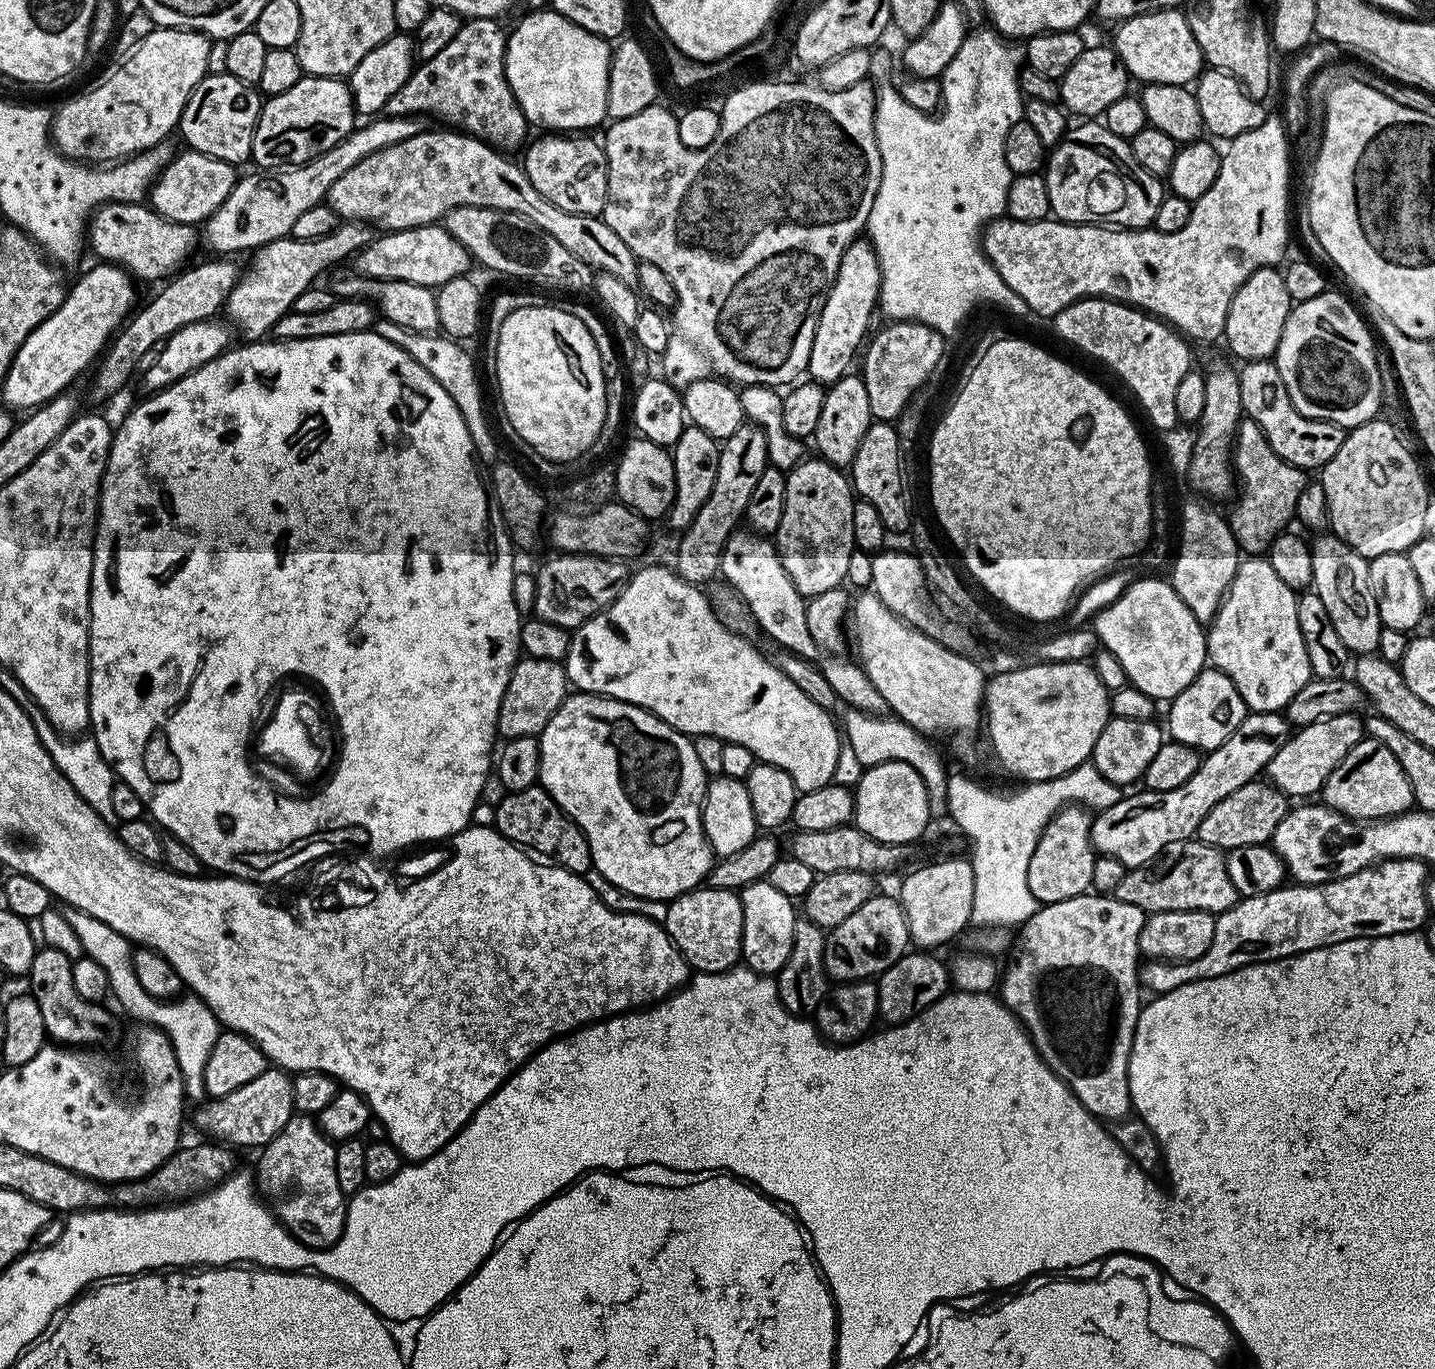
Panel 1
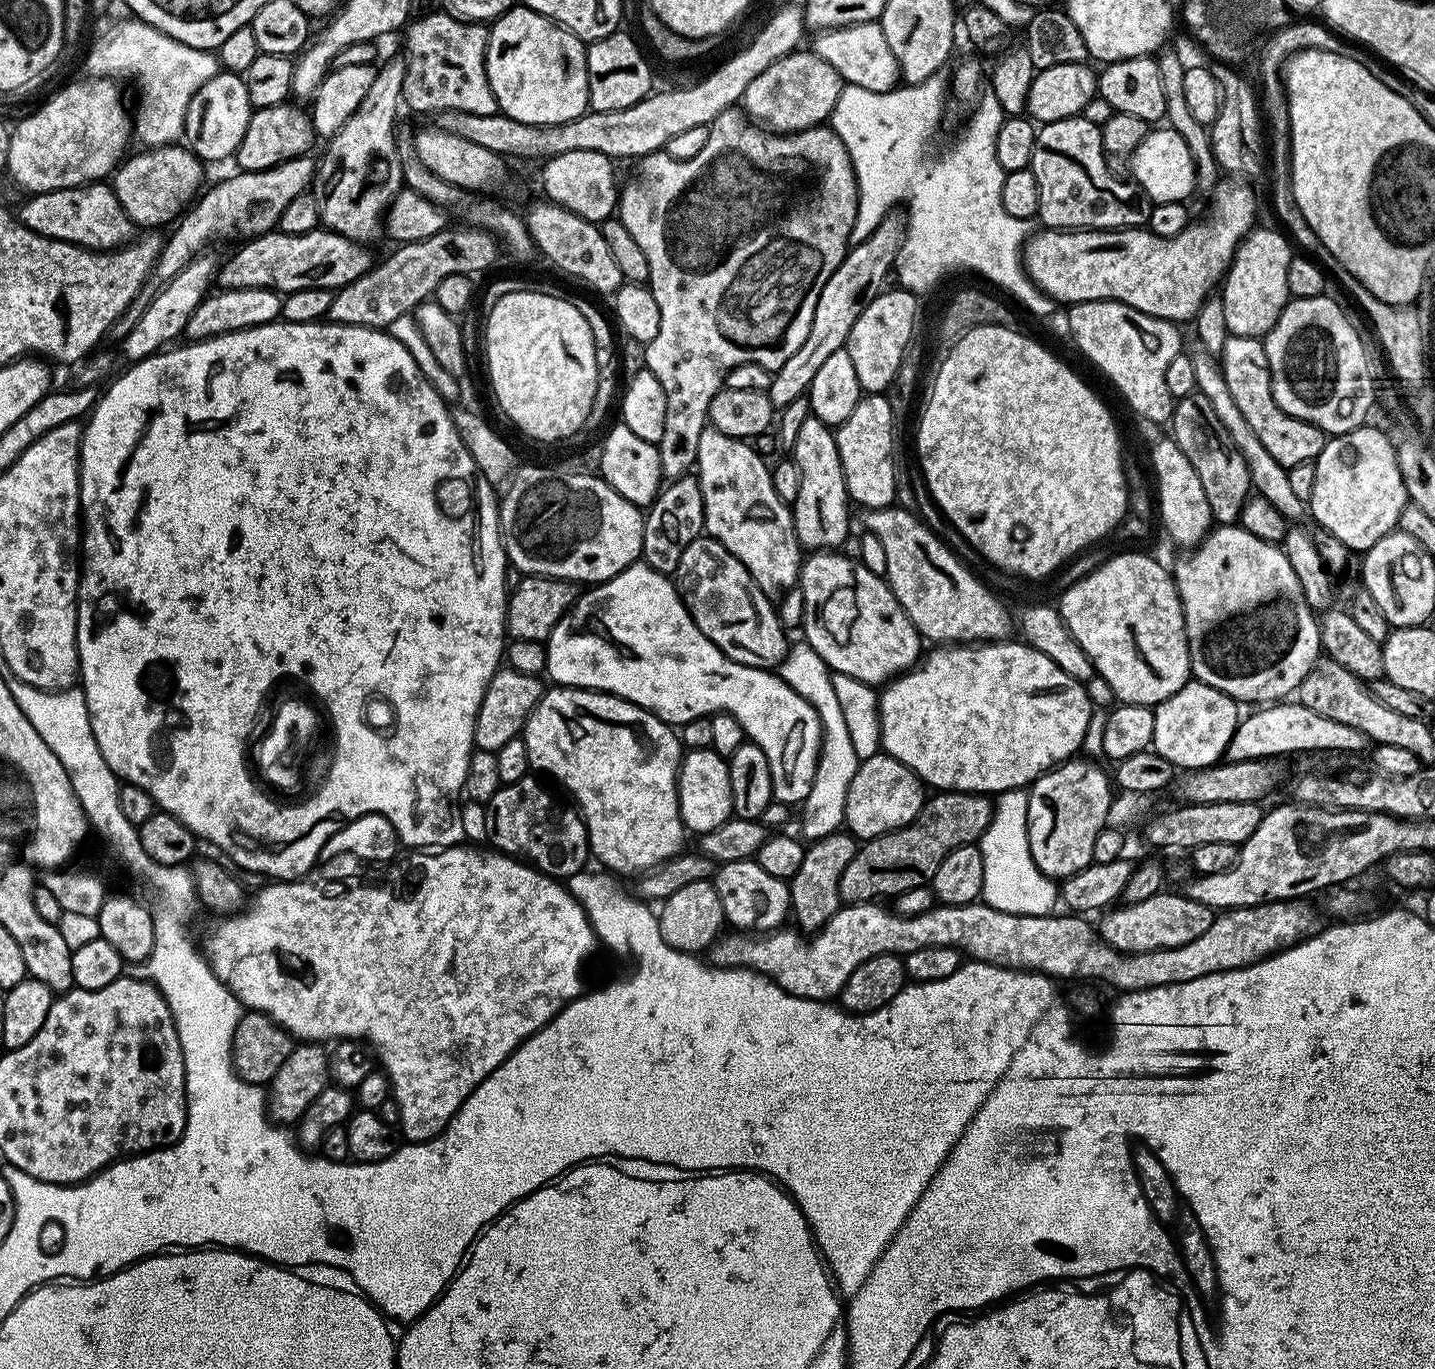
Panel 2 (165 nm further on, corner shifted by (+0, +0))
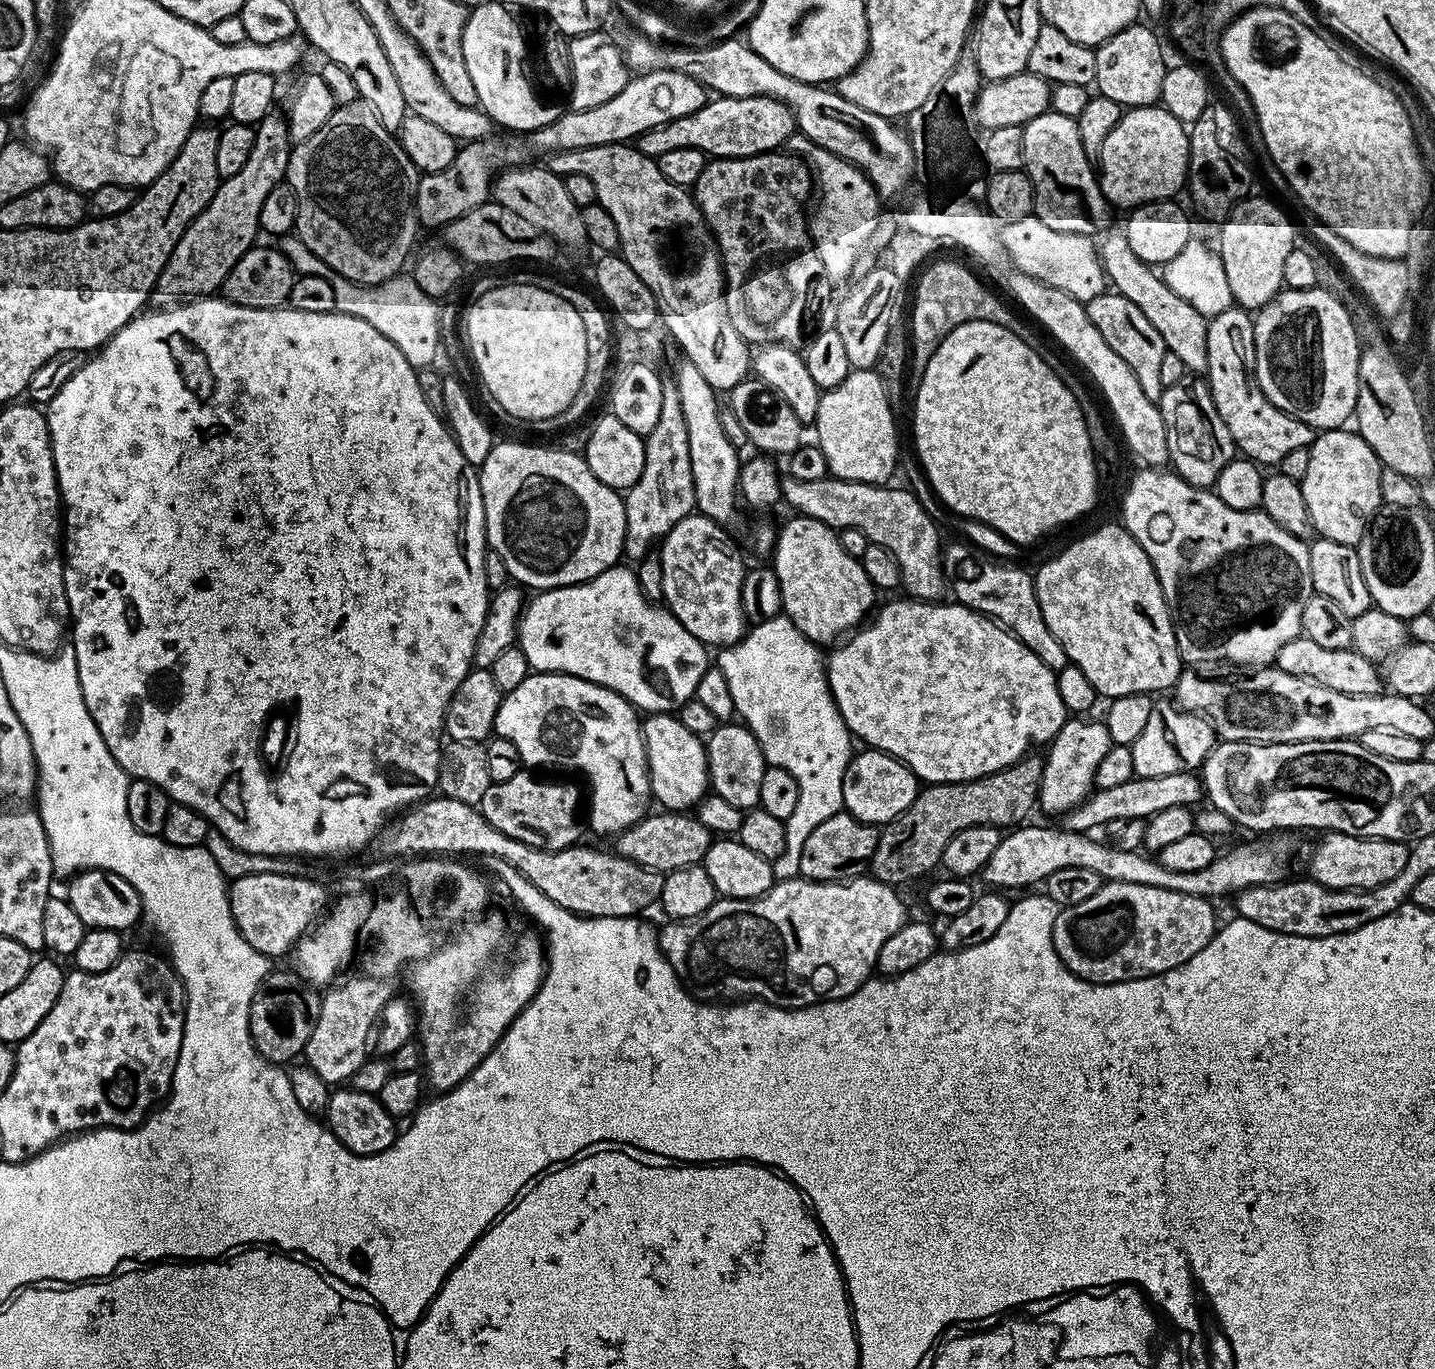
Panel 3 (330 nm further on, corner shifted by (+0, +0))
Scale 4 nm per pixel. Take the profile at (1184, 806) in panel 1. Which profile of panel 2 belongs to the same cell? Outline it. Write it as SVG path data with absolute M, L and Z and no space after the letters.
M1273 702L1249 712L1252 713L1239 721L1233 737L1230 738L1226 751L1229 761L1281 758L1280 756L1288 756L1291 752L1360 754L1370 744L1362 730L1354 730L1354 726L1346 726L1343 722L1333 722L1299 702Z

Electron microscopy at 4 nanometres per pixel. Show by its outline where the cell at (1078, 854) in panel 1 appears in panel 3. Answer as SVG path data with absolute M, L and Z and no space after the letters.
M1070 718L1062 726L1062 730L1058 730L1047 749L1038 801L1039 811L1059 817L1071 808L1077 808L1087 796L1092 795L1098 764L1111 750L1113 743L1108 728L1099 719L1088 719L1092 718Z

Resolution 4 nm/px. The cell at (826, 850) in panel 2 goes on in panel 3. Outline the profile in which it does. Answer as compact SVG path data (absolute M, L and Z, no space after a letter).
M840 811L822 822L806 838L799 858L800 876L805 880L841 883L863 875L877 849L880 831L875 825L862 823L846 811Z

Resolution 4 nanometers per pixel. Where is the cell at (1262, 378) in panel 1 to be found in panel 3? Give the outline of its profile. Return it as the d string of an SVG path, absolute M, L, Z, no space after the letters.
M1233 306L1208 320L1206 358L1206 379L1214 406L1222 422L1226 422L1230 438L1247 459L1255 460L1261 466L1279 466L1286 454L1312 447L1318 435L1317 429L1274 406L1256 380L1254 320L1245 309Z

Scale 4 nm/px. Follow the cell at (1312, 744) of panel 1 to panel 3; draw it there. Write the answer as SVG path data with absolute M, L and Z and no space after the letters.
M1195 771L1165 774L1158 777L1140 777L1135 775L1131 780L1119 783L1118 786L1106 789L1096 788L1077 808L1063 813L1063 827L1071 832L1091 833L1091 828L1103 829L1104 824L1114 818L1147 821L1149 816L1168 810L1170 806L1192 808L1202 800L1202 780Z

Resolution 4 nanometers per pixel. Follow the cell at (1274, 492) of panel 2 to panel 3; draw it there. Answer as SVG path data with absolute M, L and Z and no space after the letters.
M1109 227L1107 231L1099 237L1098 255L1100 264L1104 268L1104 275L1110 281L1111 287L1125 296L1142 314L1146 314L1146 319L1162 334L1162 342L1165 349L1172 352L1182 362L1182 366L1189 373L1204 374L1208 371L1208 359L1206 358L1206 334L1208 333L1208 320L1186 302L1186 298L1178 298L1170 286L1156 273L1153 265L1143 264L1130 250L1128 233L1123 227Z

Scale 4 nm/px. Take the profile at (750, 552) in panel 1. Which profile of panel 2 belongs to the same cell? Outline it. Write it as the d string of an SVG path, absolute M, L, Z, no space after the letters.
M705 426L702 438L698 438L694 475L702 490L704 532L722 542L722 546L726 546L726 550L730 550L730 554L734 554L734 558L746 566L754 582L758 582L760 589L767 592L769 597L779 597L797 587L802 563L800 539L794 530L791 507L778 498L778 492L774 490L769 461L760 456L748 440L740 440L737 436L722 434L722 430Z

